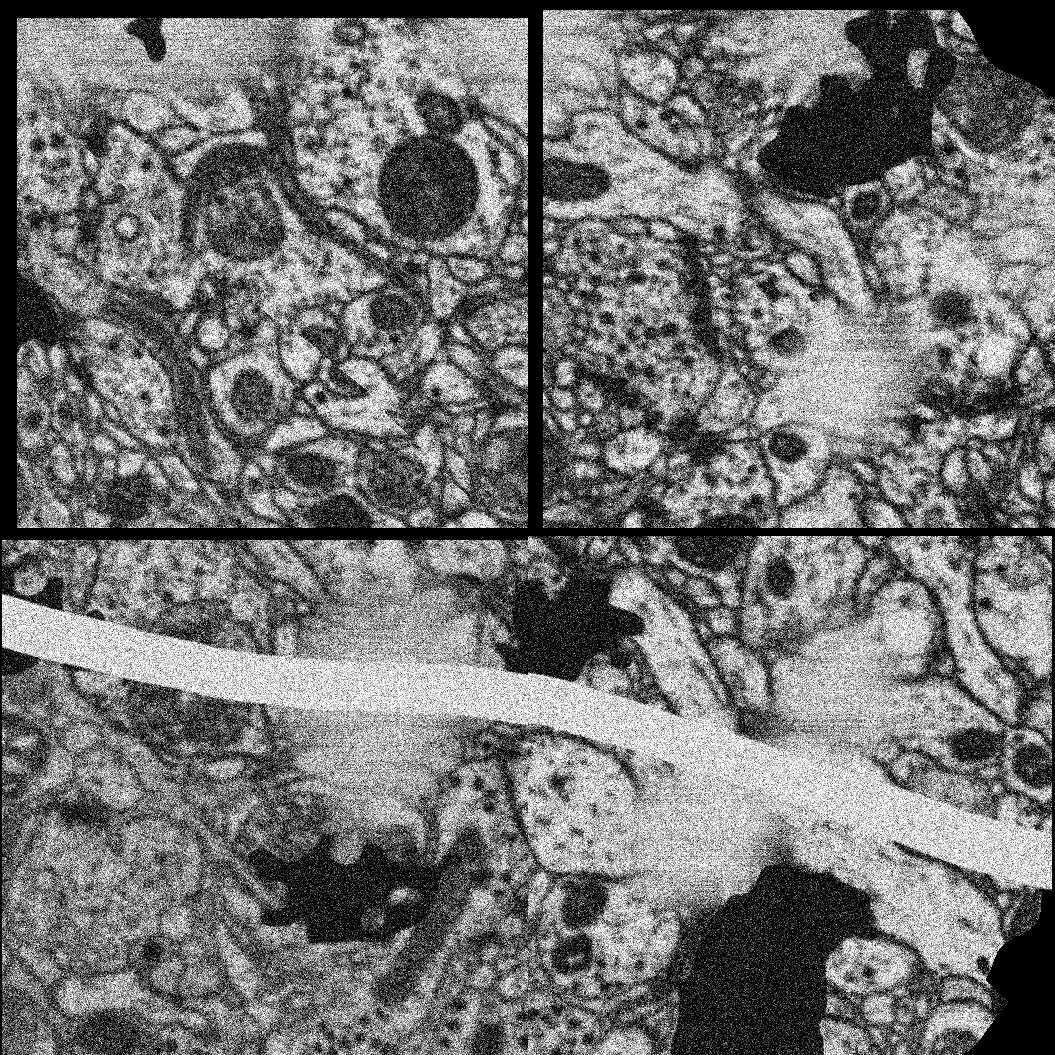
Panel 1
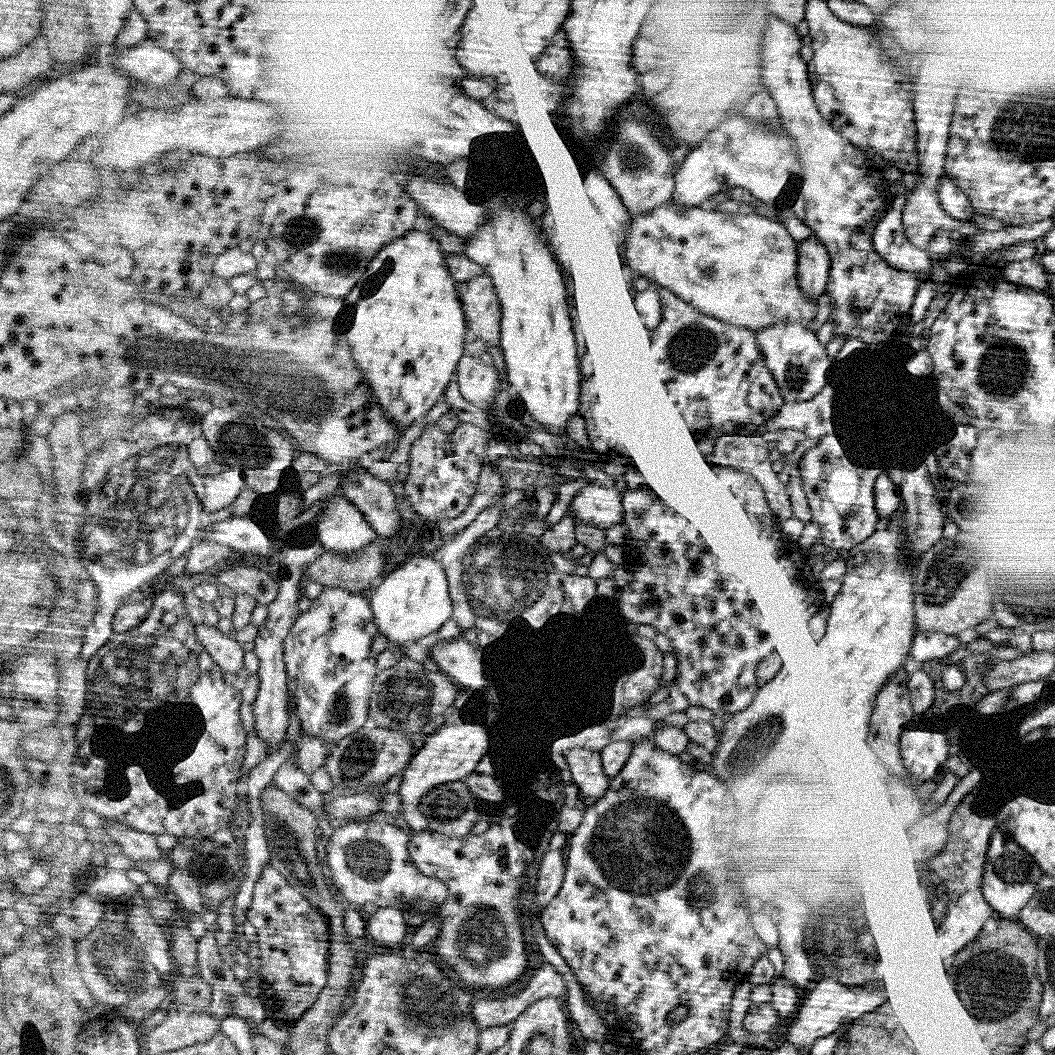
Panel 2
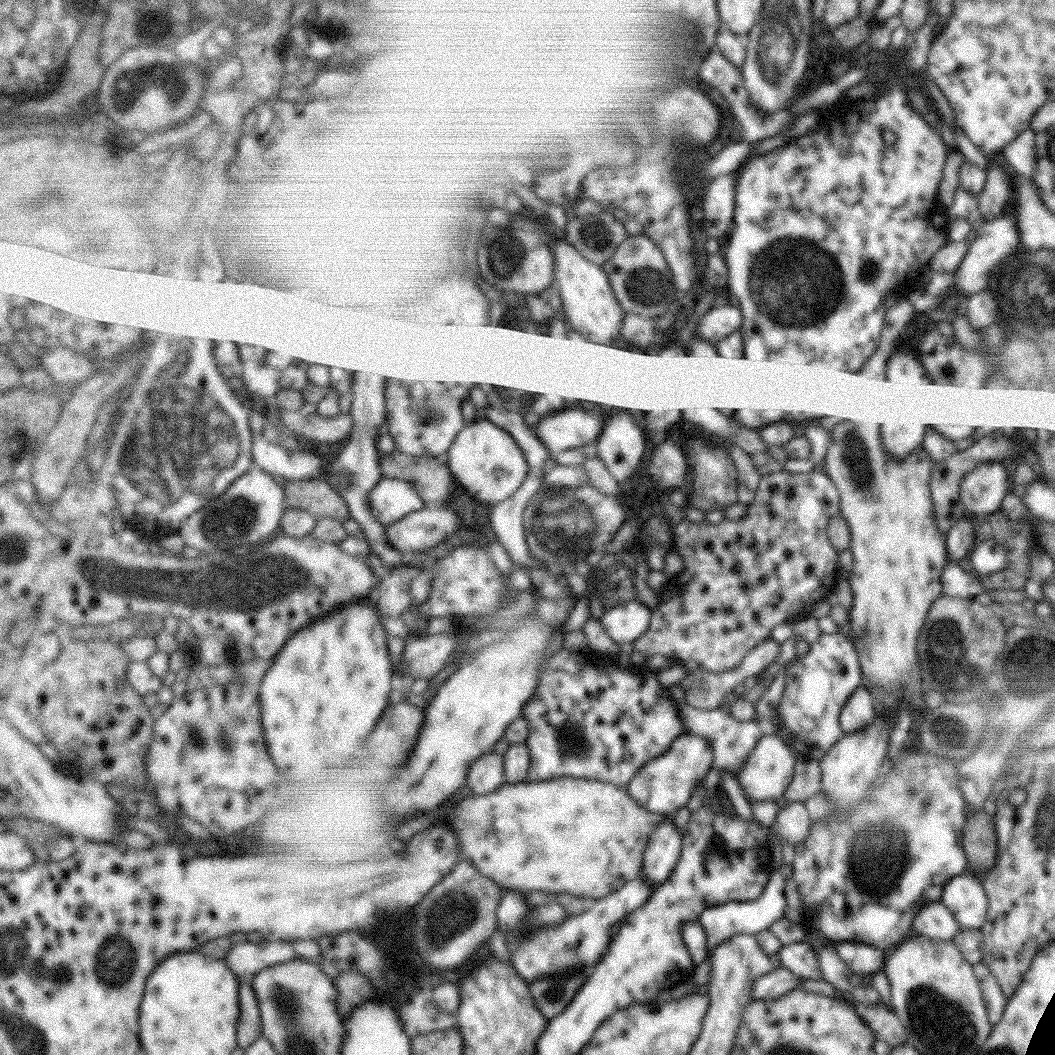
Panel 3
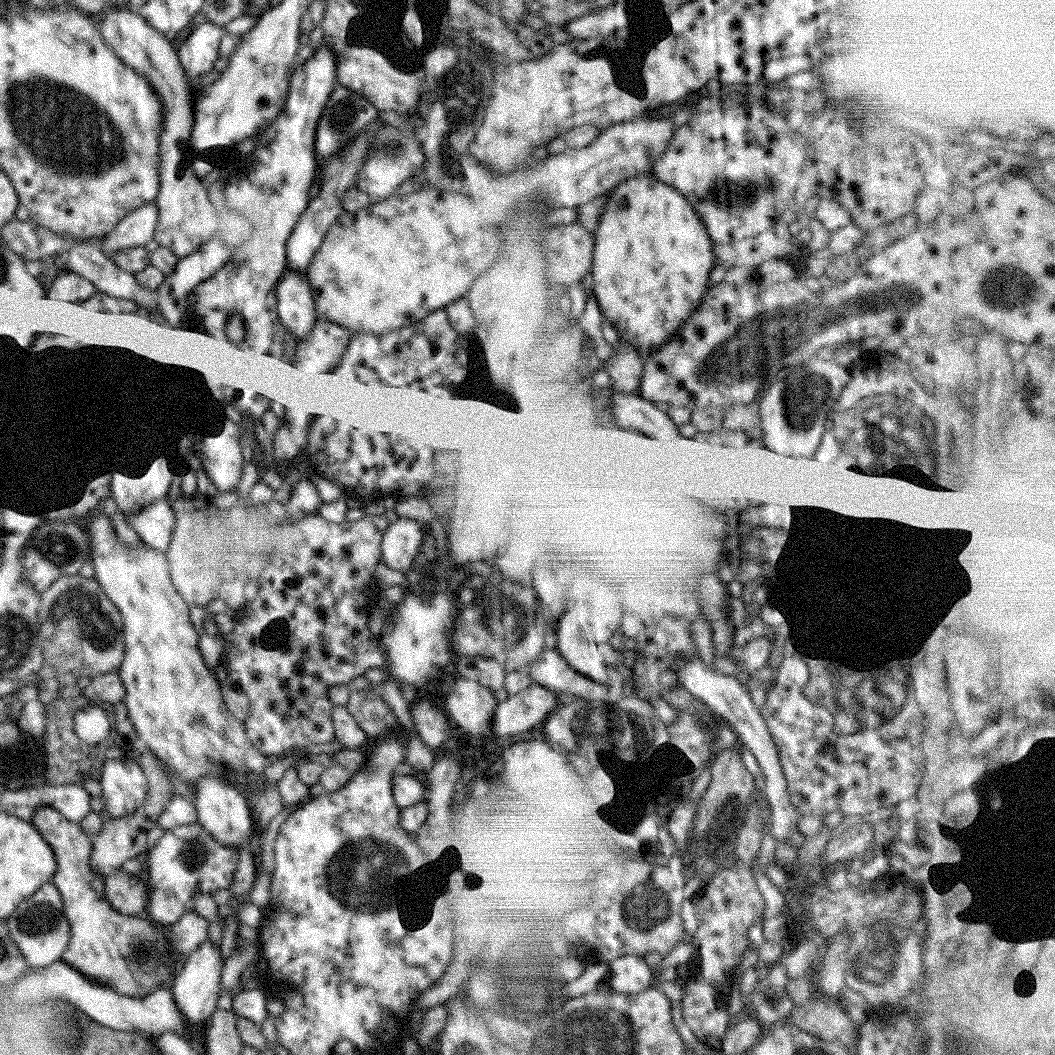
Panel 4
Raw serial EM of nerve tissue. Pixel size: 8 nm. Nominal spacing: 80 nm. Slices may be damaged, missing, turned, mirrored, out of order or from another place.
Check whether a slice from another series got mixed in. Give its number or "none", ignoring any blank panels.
none

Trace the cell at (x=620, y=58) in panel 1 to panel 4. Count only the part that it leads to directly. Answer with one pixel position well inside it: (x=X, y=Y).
(x=124, y=785)

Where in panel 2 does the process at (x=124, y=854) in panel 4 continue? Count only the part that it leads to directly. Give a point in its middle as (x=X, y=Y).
(x=892, y=710)

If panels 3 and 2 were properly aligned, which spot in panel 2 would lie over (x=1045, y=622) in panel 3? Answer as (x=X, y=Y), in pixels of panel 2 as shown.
(x=1031, y=638)

